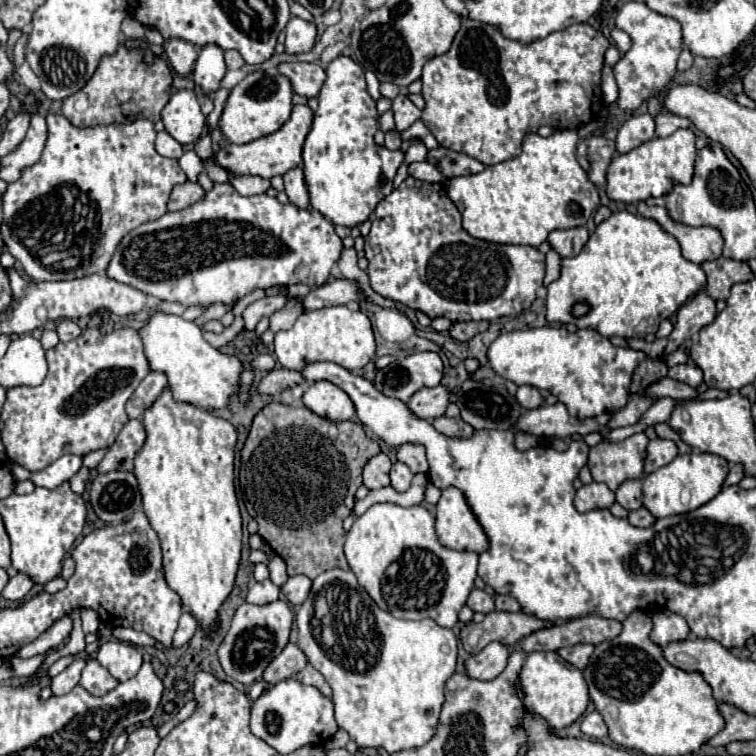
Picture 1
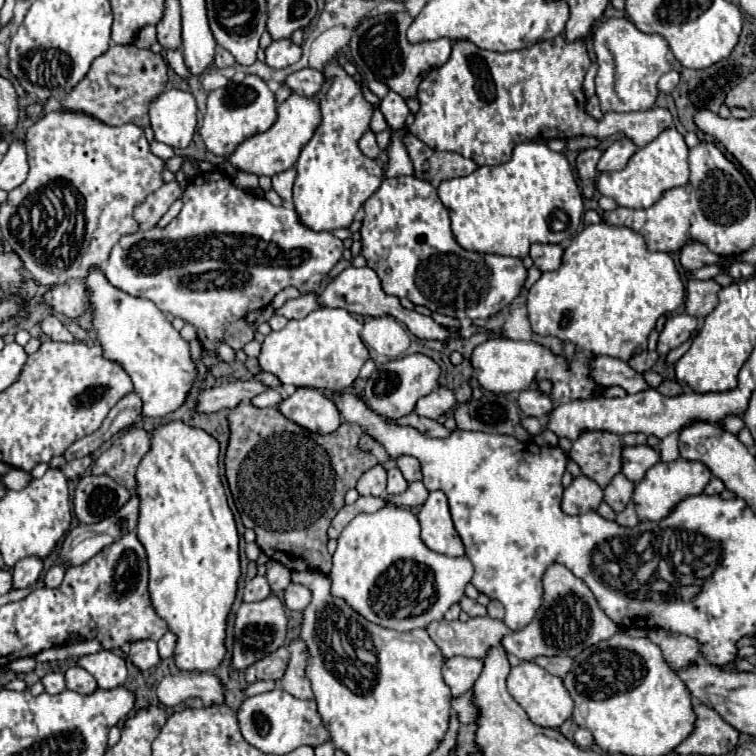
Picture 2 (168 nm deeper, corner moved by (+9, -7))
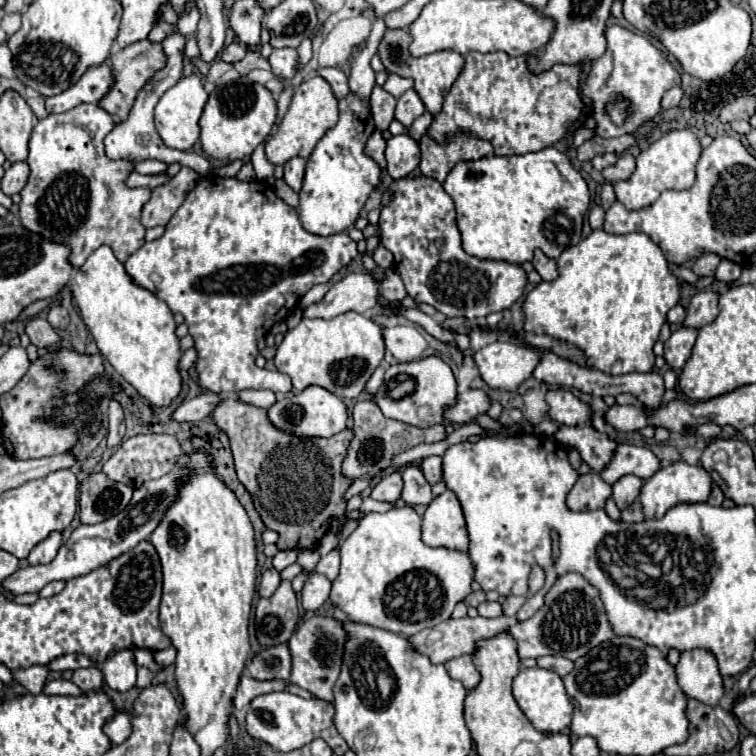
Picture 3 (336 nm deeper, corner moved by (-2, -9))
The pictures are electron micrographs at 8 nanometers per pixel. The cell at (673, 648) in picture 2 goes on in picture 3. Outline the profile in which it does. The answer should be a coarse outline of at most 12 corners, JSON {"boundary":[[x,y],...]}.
{"boundary":[[690,650],[676,666],[688,698],[716,706],[724,696],[718,662]]}

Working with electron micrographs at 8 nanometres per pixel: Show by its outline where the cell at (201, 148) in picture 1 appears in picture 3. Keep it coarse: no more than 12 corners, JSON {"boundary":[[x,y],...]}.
{"boundary":[[158,160],[136,162],[138,174],[156,174],[166,170],[166,162]]}

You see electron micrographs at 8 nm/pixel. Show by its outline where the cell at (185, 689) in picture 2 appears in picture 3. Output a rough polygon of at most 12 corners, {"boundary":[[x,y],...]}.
{"boundary":[[244,674],[234,708],[250,704],[256,696],[286,690],[288,680],[258,682]]}

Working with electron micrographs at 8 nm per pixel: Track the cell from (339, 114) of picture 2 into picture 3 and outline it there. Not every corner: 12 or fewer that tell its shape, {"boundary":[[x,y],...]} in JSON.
{"boundary":[[370,106],[340,120],[306,164],[298,216],[318,236],[354,226],[380,182],[364,154]]}

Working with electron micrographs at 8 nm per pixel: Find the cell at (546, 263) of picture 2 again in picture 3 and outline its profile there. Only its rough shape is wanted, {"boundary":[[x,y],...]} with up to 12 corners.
{"boundary":[[534,252],[532,266],[550,282],[556,278],[556,262],[544,256]]}

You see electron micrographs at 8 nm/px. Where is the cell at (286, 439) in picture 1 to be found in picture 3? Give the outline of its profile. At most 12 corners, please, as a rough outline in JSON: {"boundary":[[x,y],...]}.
{"boundary":[[224,398],[212,422],[280,550],[344,514],[352,430],[296,438]]}

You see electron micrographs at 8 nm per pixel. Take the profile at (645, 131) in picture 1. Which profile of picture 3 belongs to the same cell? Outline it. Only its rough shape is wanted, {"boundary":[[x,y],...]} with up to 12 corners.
{"boundary":[[624,154],[602,170],[608,182],[628,180],[636,168],[634,156]]}

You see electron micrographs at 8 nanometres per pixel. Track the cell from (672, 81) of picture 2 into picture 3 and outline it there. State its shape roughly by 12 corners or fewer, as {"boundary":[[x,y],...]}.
{"boundary":[[668,90],[662,98],[662,110],[678,106],[682,90]]}

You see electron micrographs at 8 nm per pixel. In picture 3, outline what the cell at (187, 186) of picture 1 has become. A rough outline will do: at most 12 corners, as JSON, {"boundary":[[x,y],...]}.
{"boundary":[[182,168],[152,190],[142,210],[146,228],[166,226],[186,194],[196,172]]}

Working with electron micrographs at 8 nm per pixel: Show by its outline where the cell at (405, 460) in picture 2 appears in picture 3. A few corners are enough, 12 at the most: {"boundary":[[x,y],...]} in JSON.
{"boundary":[[442,458],[422,460],[424,476],[430,484],[442,480]]}

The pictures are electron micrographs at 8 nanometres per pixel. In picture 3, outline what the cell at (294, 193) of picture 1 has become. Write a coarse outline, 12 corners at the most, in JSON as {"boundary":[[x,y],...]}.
{"boundary":[[300,156],[284,164],[284,180],[292,190],[302,188],[306,160]]}

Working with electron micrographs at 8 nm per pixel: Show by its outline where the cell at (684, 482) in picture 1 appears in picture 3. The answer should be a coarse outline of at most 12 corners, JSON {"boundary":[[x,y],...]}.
{"boundary":[[682,460],[660,468],[640,490],[646,518],[676,504],[706,502],[702,466]]}

